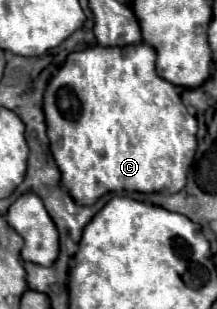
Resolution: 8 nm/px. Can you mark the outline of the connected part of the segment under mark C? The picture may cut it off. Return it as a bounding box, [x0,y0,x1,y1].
[42,42,198,206]

